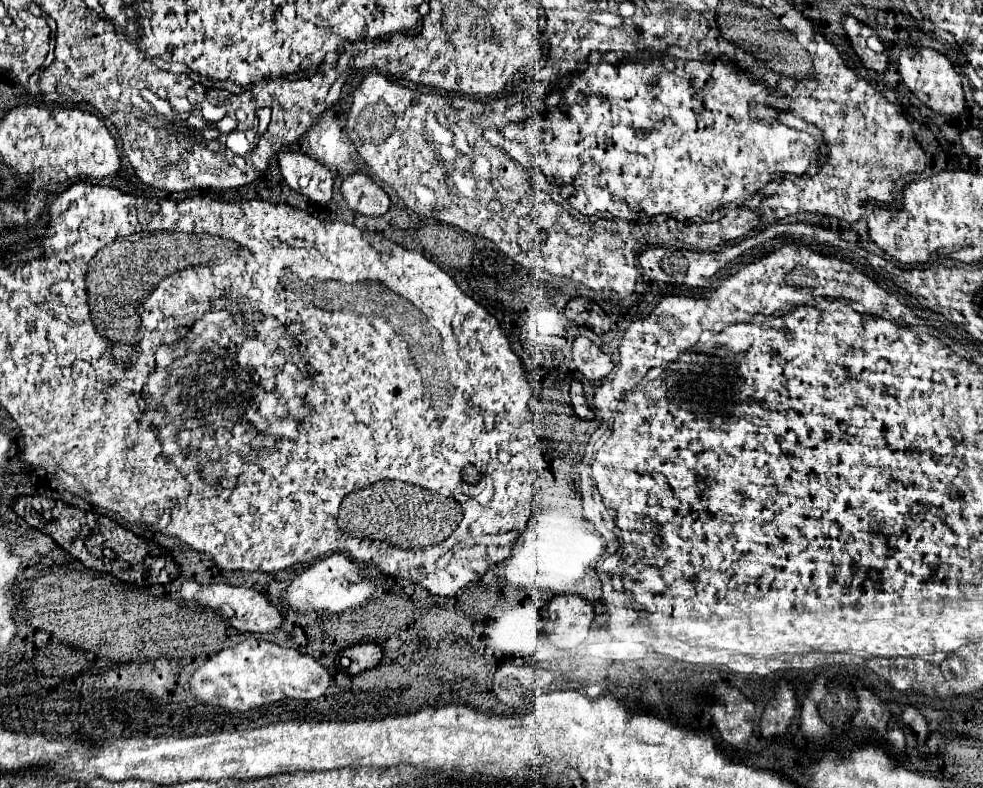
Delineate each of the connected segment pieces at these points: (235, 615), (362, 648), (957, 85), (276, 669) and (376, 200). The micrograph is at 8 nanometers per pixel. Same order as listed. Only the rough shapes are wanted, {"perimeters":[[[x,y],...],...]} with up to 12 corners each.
{"perimeters":[[[185,581],[179,595],[237,631],[273,633],[283,615],[257,591]],[[361,643],[343,649],[351,675],[379,665],[383,647]],[[905,47],[899,75],[935,113],[961,117],[965,93],[945,55]],[[265,639],[219,651],[191,675],[199,701],[249,711],[319,699],[331,673]],[[349,175],[341,185],[347,205],[361,215],[385,215],[389,195],[371,177]]]}

